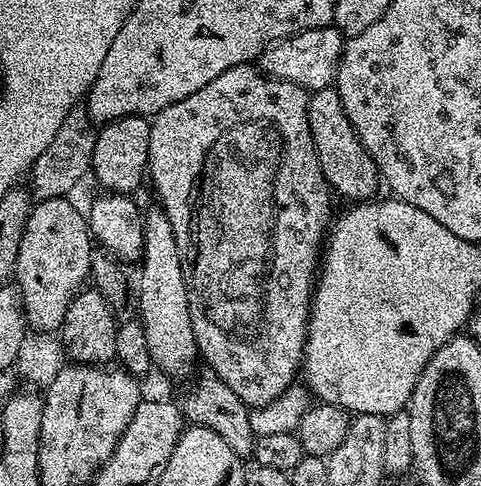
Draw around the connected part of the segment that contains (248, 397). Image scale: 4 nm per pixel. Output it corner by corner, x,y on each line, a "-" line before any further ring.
245,63
238,67
230,67
230,71
222,71
218,79
210,79
202,91
194,91
194,95
186,95
178,103
166,107
161,113
151,118
150,151
148,152
147,176
150,185
156,188
159,208
170,219
170,227
174,227
174,235
178,243
178,251
184,268
184,278
188,288
190,303
190,319
196,336
196,348
199,356
208,363
211,372
242,403
249,407
259,407
266,403
274,403
287,391
289,385
297,380
302,369
304,356
304,340
308,338
308,315
312,307
314,278
318,273
318,262
322,257
322,242
334,220
332,213
333,194
328,181
322,175
322,167
318,163
318,151
314,147
314,139
310,135
308,122
309,90
296,82
283,81
280,78
265,76
255,64

